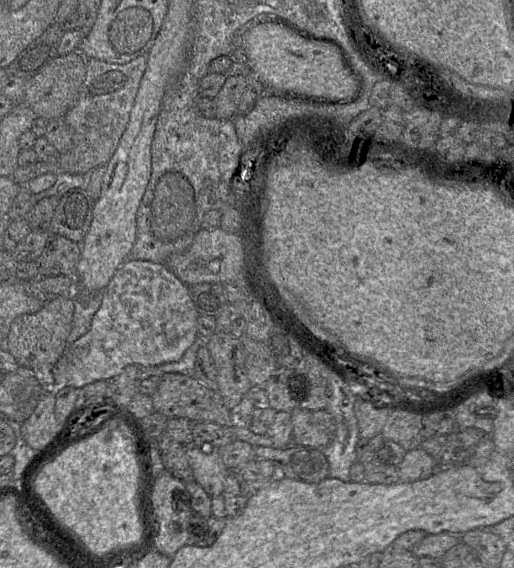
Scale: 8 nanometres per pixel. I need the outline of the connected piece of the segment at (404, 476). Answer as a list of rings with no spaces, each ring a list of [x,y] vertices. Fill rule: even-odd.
[[[420,447],[407,451],[397,467],[402,482],[426,479],[438,469],[436,459]]]

